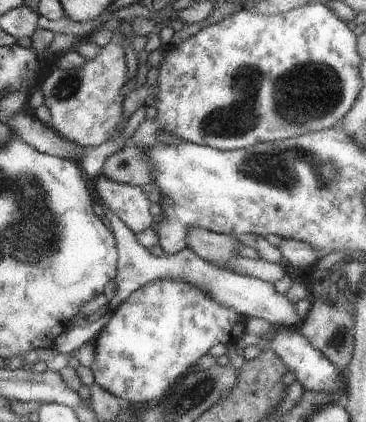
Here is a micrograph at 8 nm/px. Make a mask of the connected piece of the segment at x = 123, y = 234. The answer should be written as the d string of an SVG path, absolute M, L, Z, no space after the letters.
M108 209L108 217L113 221L113 232L117 237L119 247L119 270L115 277L116 295L110 301L111 308L118 309L135 291L151 281L172 277L186 280L199 290L206 292L219 304L237 311L247 318L262 318L269 321L274 327L298 328L303 319L296 313L294 304L274 288L273 283L228 271L199 258L190 248L184 248L173 256L154 255L150 248L138 243L136 232L114 210Z

